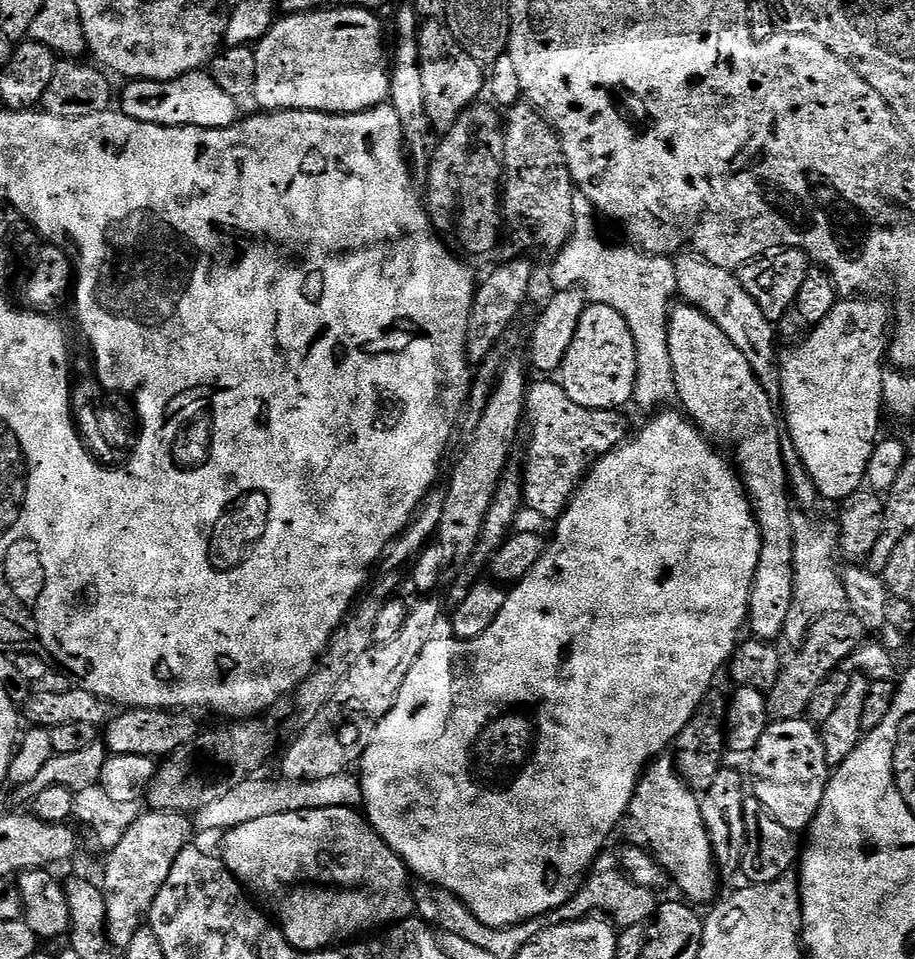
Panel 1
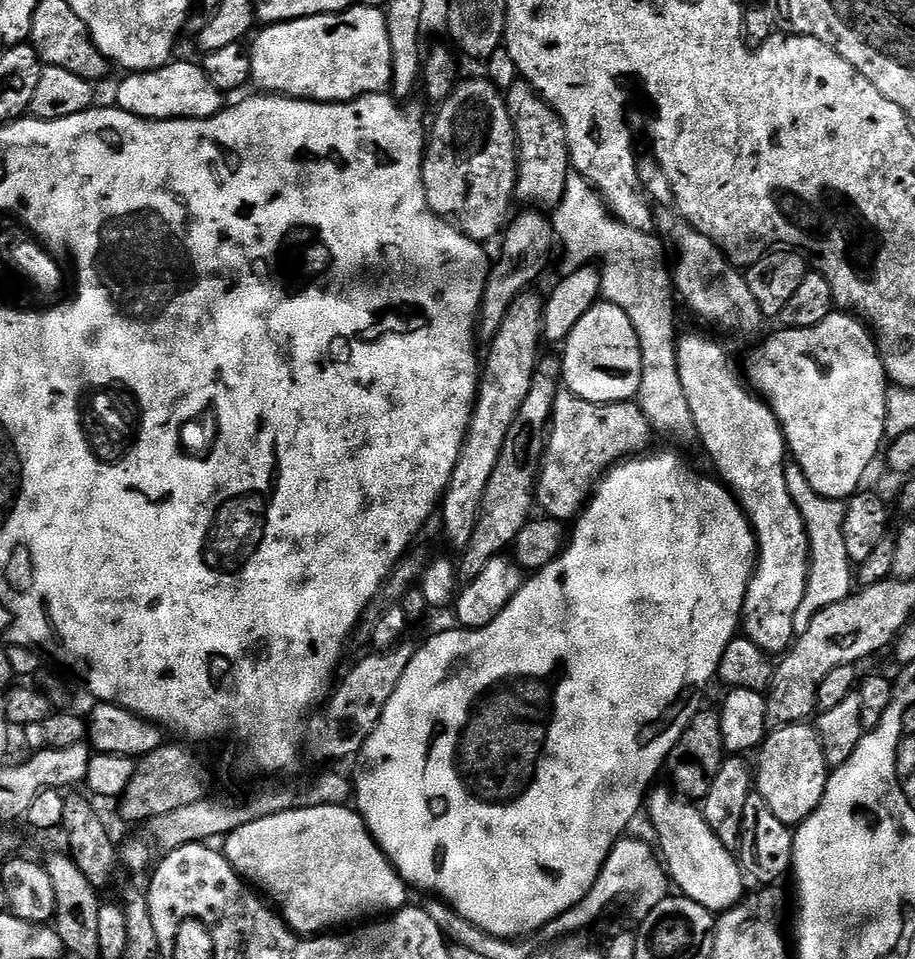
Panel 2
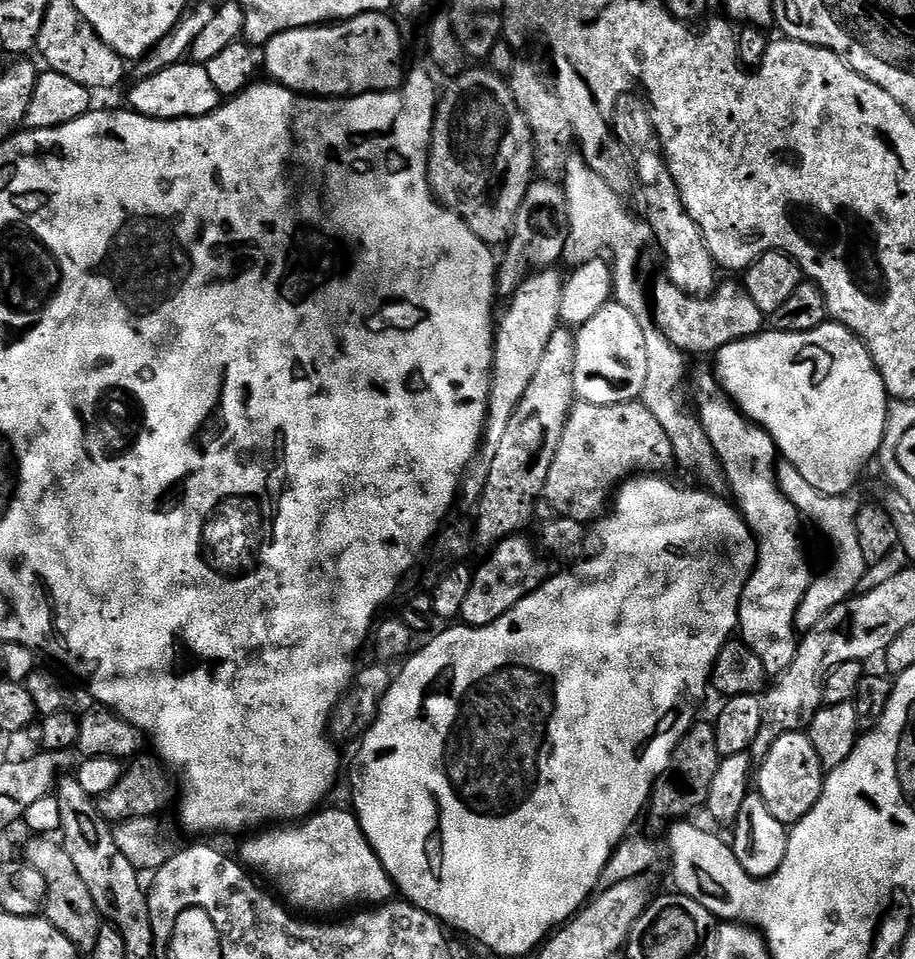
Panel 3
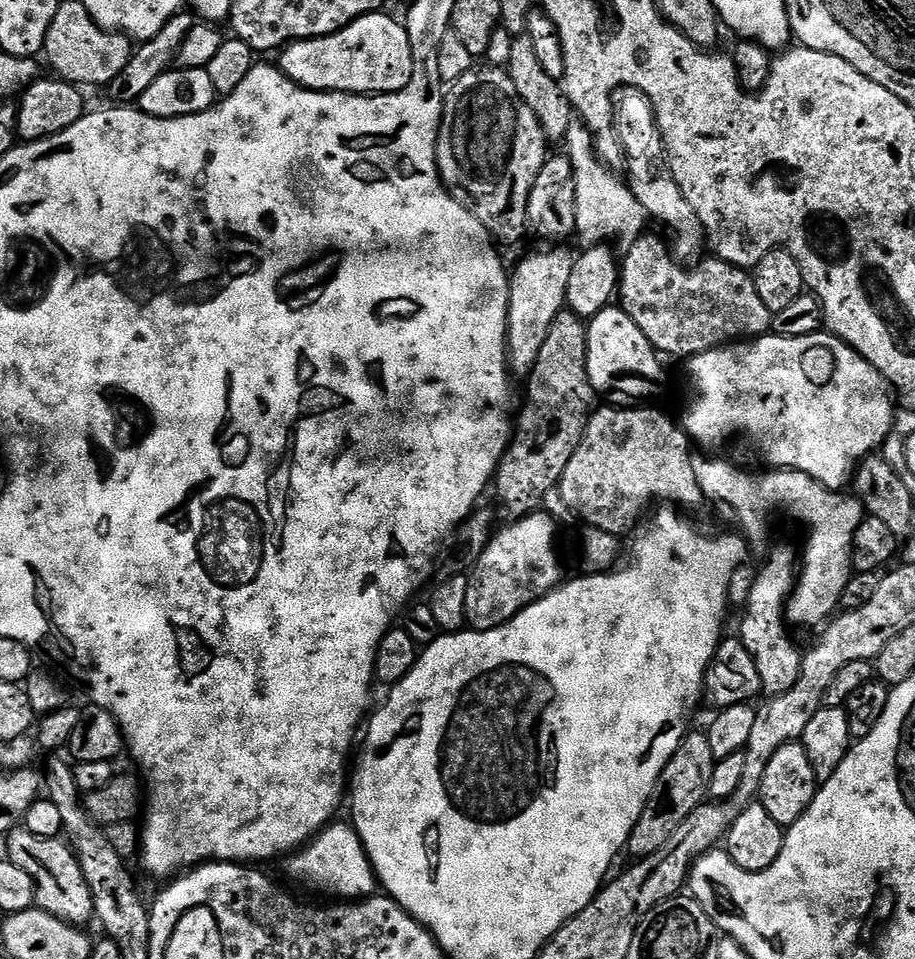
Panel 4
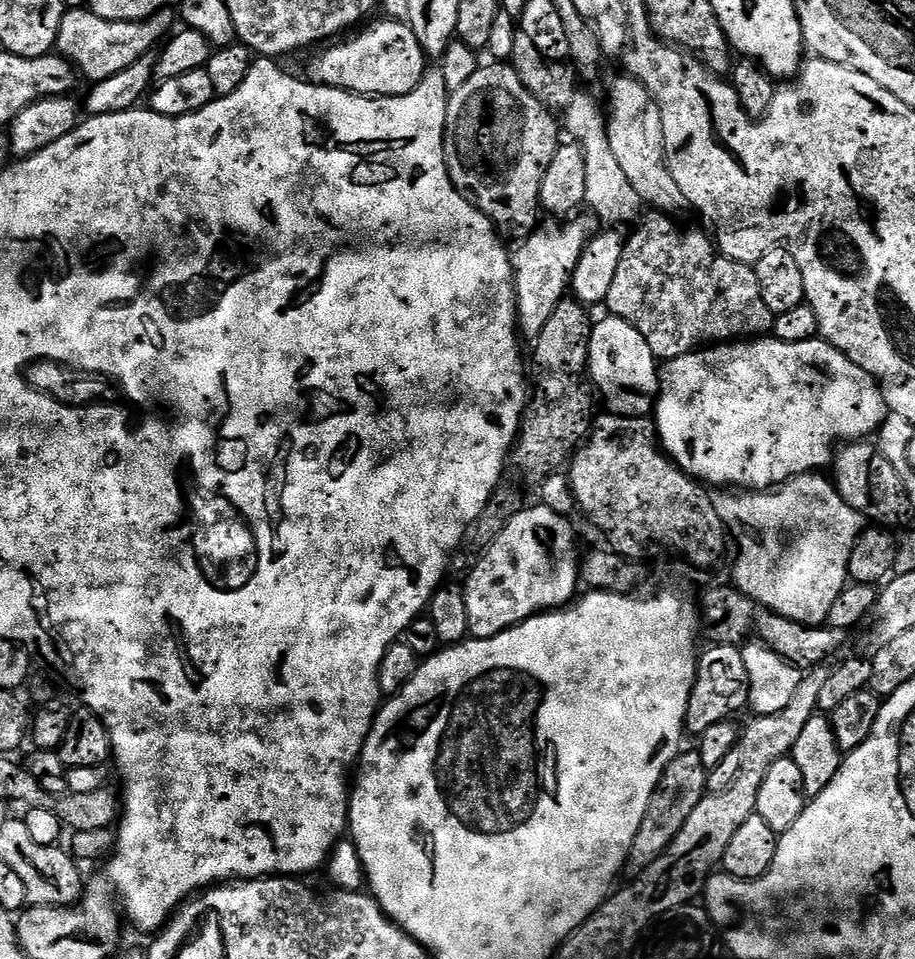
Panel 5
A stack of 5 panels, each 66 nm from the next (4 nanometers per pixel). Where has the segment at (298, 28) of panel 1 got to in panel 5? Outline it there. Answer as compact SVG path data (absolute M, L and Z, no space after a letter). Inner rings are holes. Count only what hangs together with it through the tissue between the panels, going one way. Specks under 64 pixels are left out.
M380 20L365 32L358 33L349 44L336 44L326 49L313 62L311 79L329 88L347 88L349 92L362 96L410 94L430 67L425 45L423 48L416 36L419 36L417 29L407 22L399 24L396 20Z

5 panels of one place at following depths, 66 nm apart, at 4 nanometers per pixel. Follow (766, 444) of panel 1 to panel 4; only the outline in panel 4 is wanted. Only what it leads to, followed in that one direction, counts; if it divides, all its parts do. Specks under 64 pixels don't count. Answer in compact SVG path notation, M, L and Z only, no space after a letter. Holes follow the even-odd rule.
M780 544L768 556L768 561L760 568L748 601L744 604L744 617L740 620L738 638L750 650L754 666L758 666L760 687L769 697L783 696L794 684L800 673L801 649L796 649L794 641L788 637L786 627L786 605L794 587L794 568L792 572L792 552Z

